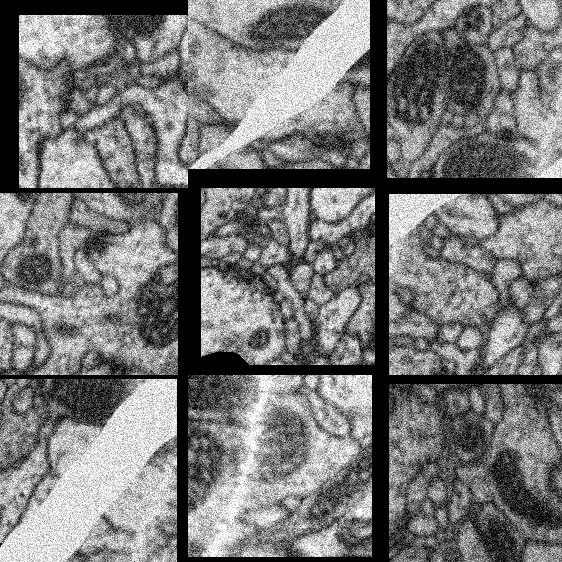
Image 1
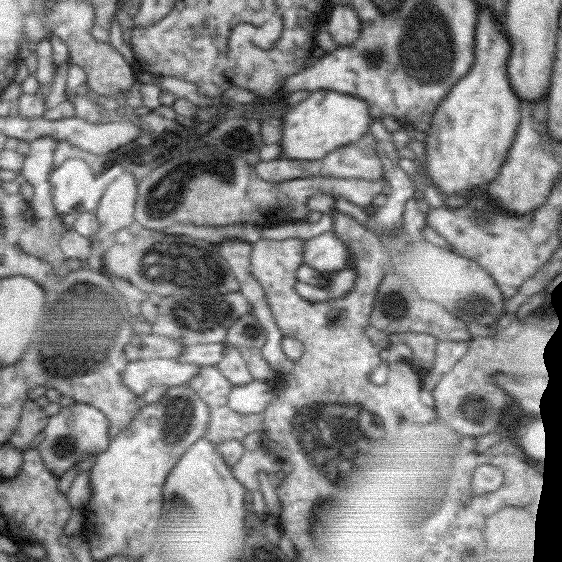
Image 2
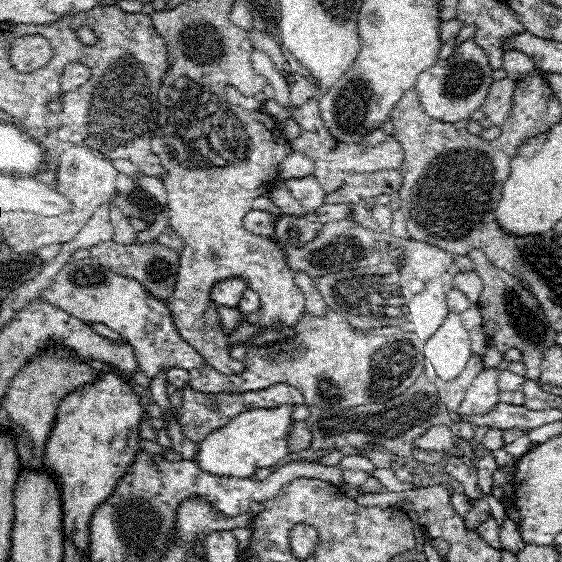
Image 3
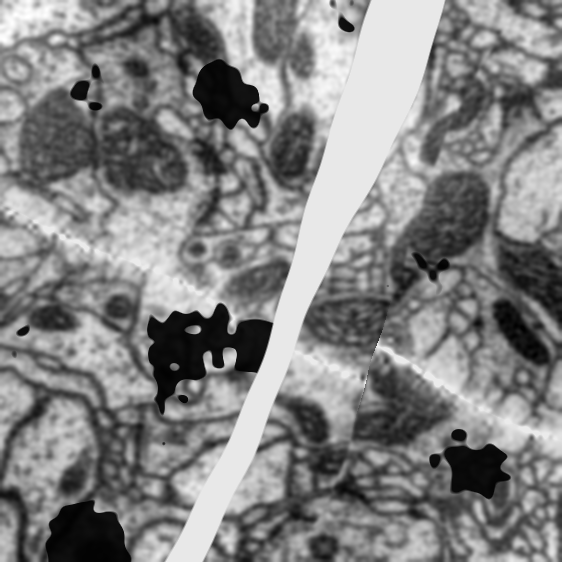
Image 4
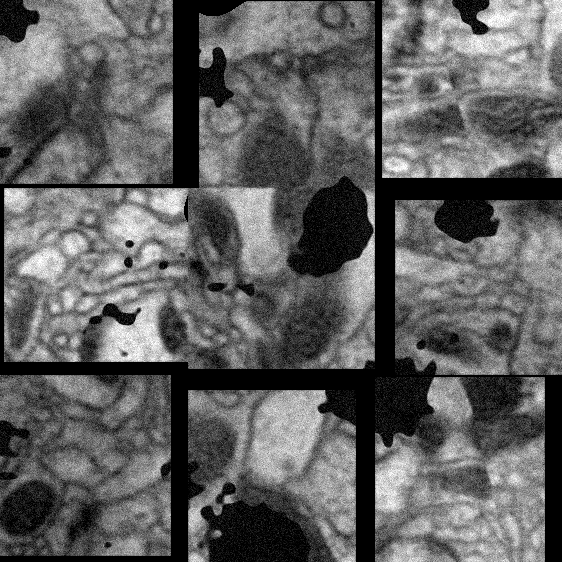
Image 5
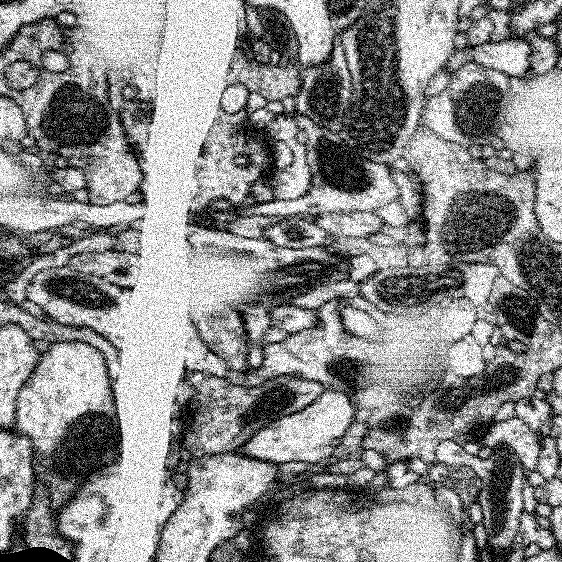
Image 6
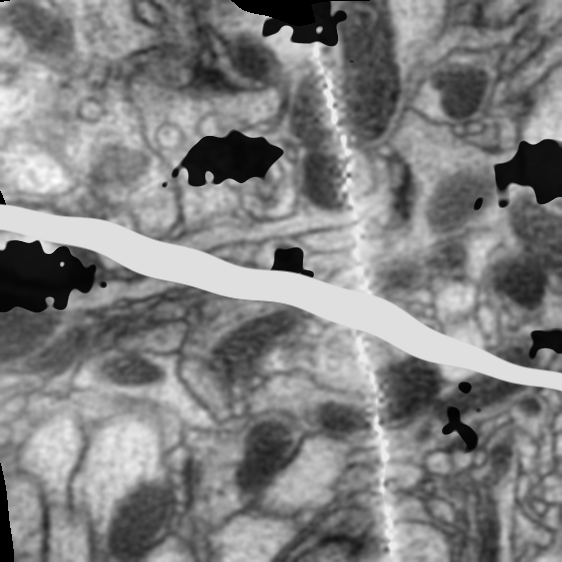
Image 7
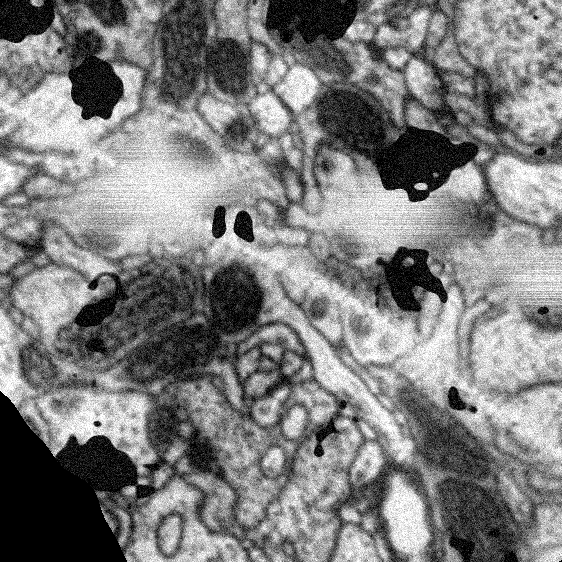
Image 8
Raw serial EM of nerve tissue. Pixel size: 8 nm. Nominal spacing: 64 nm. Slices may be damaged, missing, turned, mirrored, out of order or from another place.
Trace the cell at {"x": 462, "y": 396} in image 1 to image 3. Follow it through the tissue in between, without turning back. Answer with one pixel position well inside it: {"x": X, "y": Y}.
{"x": 299, "y": 439}

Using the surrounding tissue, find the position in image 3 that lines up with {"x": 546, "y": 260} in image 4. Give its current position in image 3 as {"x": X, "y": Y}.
{"x": 552, "y": 244}

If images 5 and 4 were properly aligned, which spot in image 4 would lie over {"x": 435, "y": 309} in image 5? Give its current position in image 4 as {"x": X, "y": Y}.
{"x": 51, "y": 289}

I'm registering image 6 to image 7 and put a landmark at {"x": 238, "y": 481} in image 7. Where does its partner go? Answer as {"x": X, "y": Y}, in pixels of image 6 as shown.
{"x": 236, "y": 422}

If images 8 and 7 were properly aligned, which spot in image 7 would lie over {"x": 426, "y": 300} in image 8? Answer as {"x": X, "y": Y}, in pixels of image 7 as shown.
{"x": 211, "y": 387}

